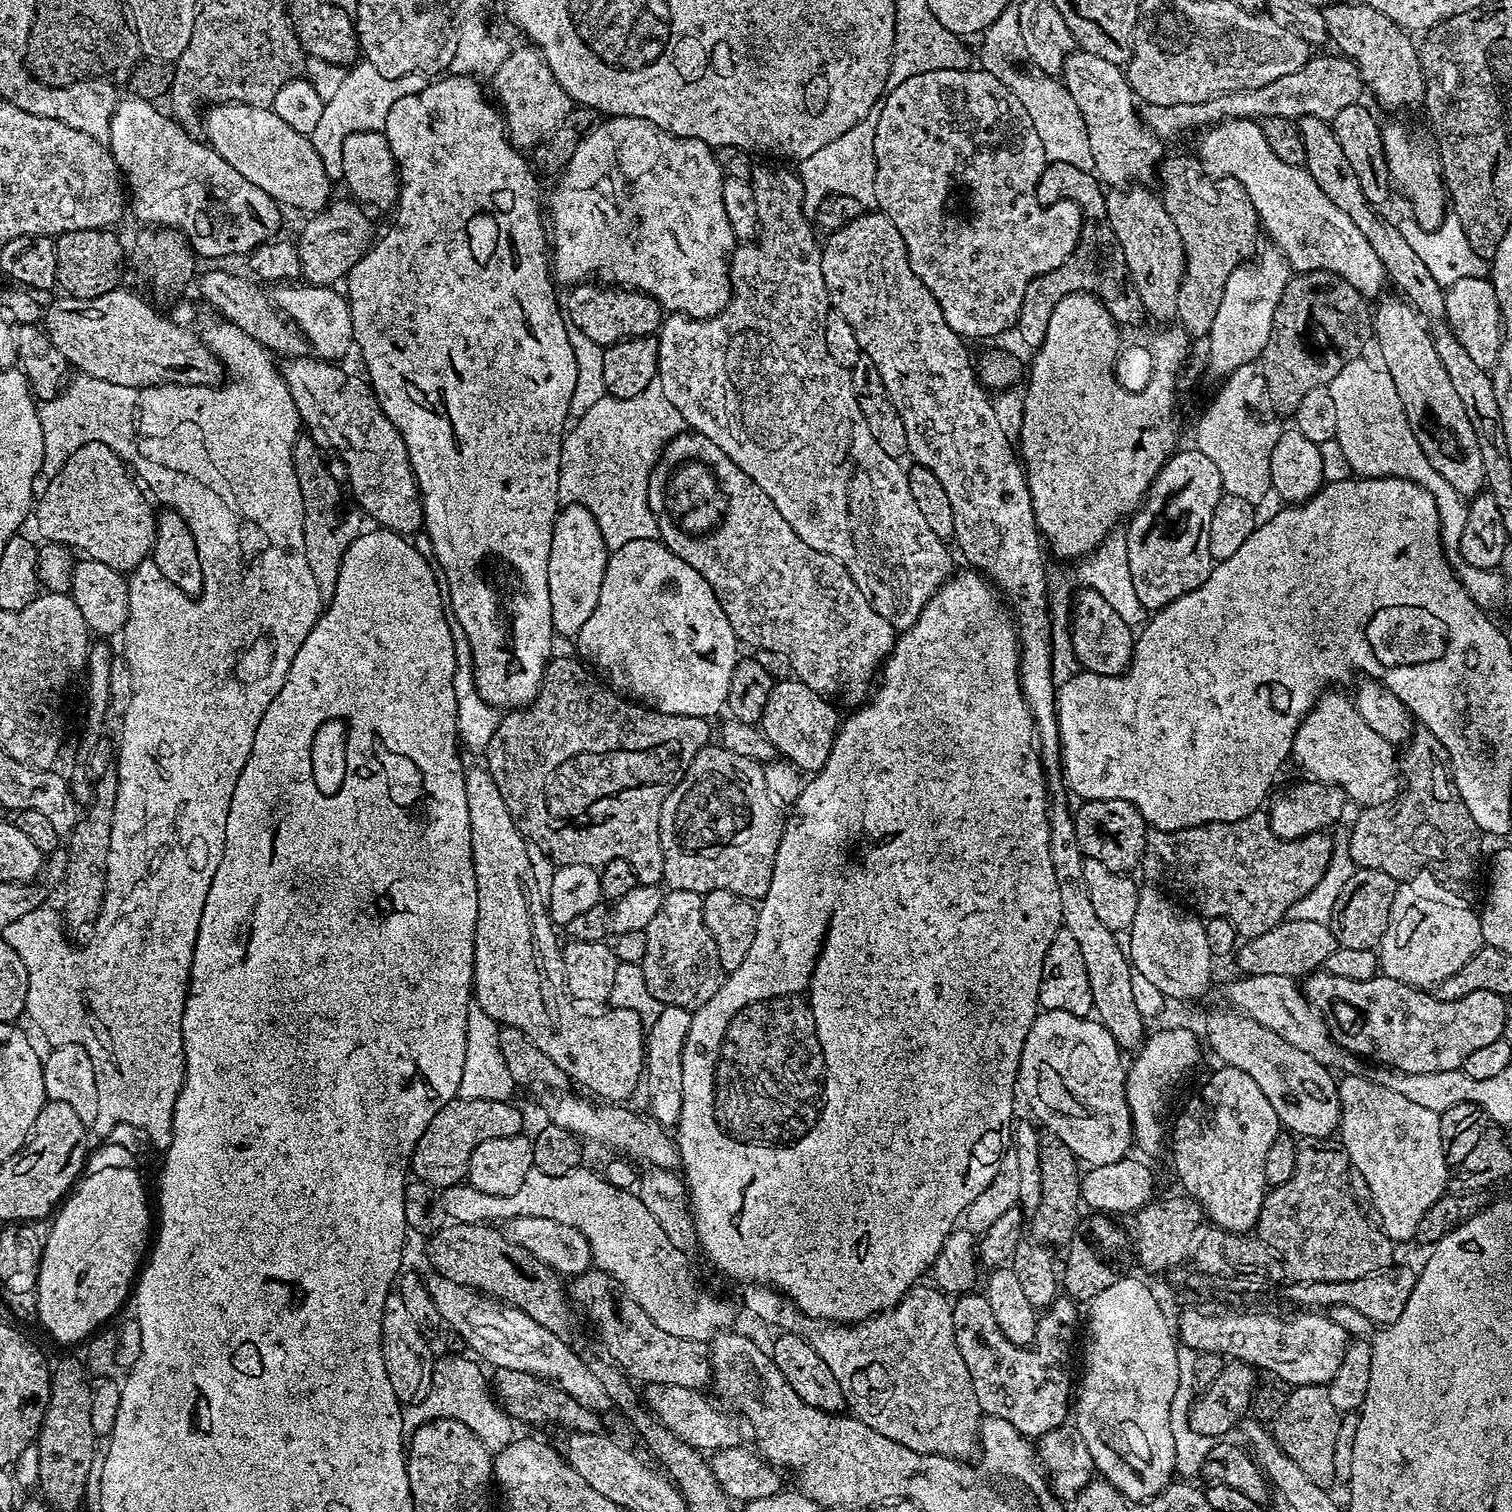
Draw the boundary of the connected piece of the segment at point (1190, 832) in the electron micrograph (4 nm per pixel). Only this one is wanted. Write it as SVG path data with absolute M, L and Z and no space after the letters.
M1264 810L1251 812L1238 822L1199 824L1193 828L1169 832L1152 830L1146 838L1142 873L1149 885L1183 902L1193 913L1204 918L1226 918L1241 937L1251 938L1266 934L1266 930L1278 926L1286 919L1296 900L1318 886L1318 880L1325 874L1332 860L1333 837L1328 835L1327 831L1322 831L1297 840L1283 840L1274 834L1268 813Z

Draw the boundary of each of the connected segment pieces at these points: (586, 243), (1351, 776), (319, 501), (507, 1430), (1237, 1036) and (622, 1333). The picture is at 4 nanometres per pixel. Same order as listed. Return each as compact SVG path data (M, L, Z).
M610 116L601 119L601 124L596 124L583 137L582 135L577 139L576 148L570 154L570 158L563 165L564 169L560 172L560 177L556 180L556 185L552 188L552 193L547 193L546 196L546 220L550 225L550 267L557 285L575 286L585 282L600 281L608 286L619 286L622 288L631 288L638 292L645 292L650 298L654 298L660 303L661 309L665 313L675 314L677 316L689 316L692 320L710 320L712 317L718 315L732 296L732 274L730 271L730 261L734 249L737 247L738 241L734 230L730 226L730 218L726 218L726 206L722 206L722 186L726 179L723 170L720 168L720 163L716 161L716 153L706 142L702 142L698 138L686 138L685 136L675 136L669 132L664 132L658 126L654 126L650 122L646 122L642 118L634 118L633 116Z
M1328 690L1323 693L1317 699L1316 703L1313 704L1312 709L1306 713L1304 716L1304 721L1300 723L1298 726L1298 730L1296 731L1296 737L1292 740L1292 755L1291 759L1294 761L1296 760L1296 764L1300 768L1305 768L1307 775L1309 777L1315 778L1319 780L1321 783L1324 784L1335 784L1337 788L1340 789L1341 792L1344 793L1345 797L1349 801L1352 800L1356 804L1360 804L1359 806L1371 806L1373 804L1387 804L1396 799L1398 793L1401 791L1402 788L1402 768L1401 765L1398 763L1398 756L1396 760L1396 752L1397 749L1392 745L1390 742L1386 742L1386 738L1382 738L1382 734L1377 734L1375 730L1370 730L1370 725L1363 720L1362 714L1358 714L1358 710L1356 709L1355 703L1351 699L1348 700L1344 696L1339 696L1336 693L1336 690Z
M297 435L292 457L294 470L298 474L298 486L302 490L306 562L310 562L310 574L314 574L321 601L331 602L334 598L342 558L356 540L357 533L348 532L347 526L340 521L340 488L336 485L335 478L328 473L328 468L320 456L323 456L322 449L313 442L311 436Z
M444 1356L437 1364L435 1361L430 1372L430 1388L436 1391L436 1408L440 1411L437 1413L450 1414L451 1419L465 1424L490 1450L505 1448L514 1439L513 1421L490 1395L486 1376L484 1380L485 1369L468 1356Z
M1243 1014L1218 1016L1208 1026L1208 1044L1230 1068L1242 1070L1258 1083L1281 1125L1297 1137L1327 1139L1339 1129L1342 1114L1335 1075L1304 1050L1290 1045L1268 1027Z
M591 1266L580 1275L573 1275L570 1296L584 1307L589 1322L596 1327L596 1336L605 1348L607 1359L618 1364L633 1381L699 1389L700 1383L709 1379L709 1345L702 1340L681 1340L674 1334L666 1334L609 1272Z

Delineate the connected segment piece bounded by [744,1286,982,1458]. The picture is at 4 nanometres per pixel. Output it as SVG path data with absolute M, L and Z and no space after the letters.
M752 1286L747 1289L748 1293L744 1296L744 1304L761 1320L764 1324L777 1324L777 1329L785 1332L797 1332L799 1336L804 1337L810 1342L810 1346L814 1346L814 1350L818 1354L818 1358L822 1358L822 1362L826 1362L826 1366L830 1366L834 1378L838 1378L838 1386L842 1386L842 1394L847 1411L856 1419L861 1420L866 1426L870 1426L870 1430L878 1430L878 1434L886 1434L886 1438L890 1438L914 1450L915 1452L925 1452L926 1454L934 1454L935 1456L950 1456L953 1458L968 1458L968 1456L977 1451L978 1448L978 1431L979 1424L982 1419L982 1411L980 1412L980 1400L978 1395L978 1384L974 1379L972 1381L972 1372L970 1361L962 1358L962 1350L958 1350L958 1342L954 1334L954 1314L952 1313L953 1301L947 1295L935 1286L917 1286L911 1288L909 1292L895 1304L892 1308L886 1308L879 1312L877 1316L871 1316L865 1320L859 1320L857 1324L834 1324L827 1320L809 1320L802 1318L801 1313L797 1312L795 1307L783 1295L773 1294L767 1287Z

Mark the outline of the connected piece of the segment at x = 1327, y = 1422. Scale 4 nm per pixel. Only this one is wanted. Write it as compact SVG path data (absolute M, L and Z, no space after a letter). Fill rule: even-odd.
M1297 1384L1286 1398L1286 1406L1271 1421L1272 1437L1282 1446L1286 1458L1292 1459L1314 1486L1331 1489L1337 1483L1334 1472L1334 1442L1342 1413L1334 1410L1330 1394L1322 1384Z

